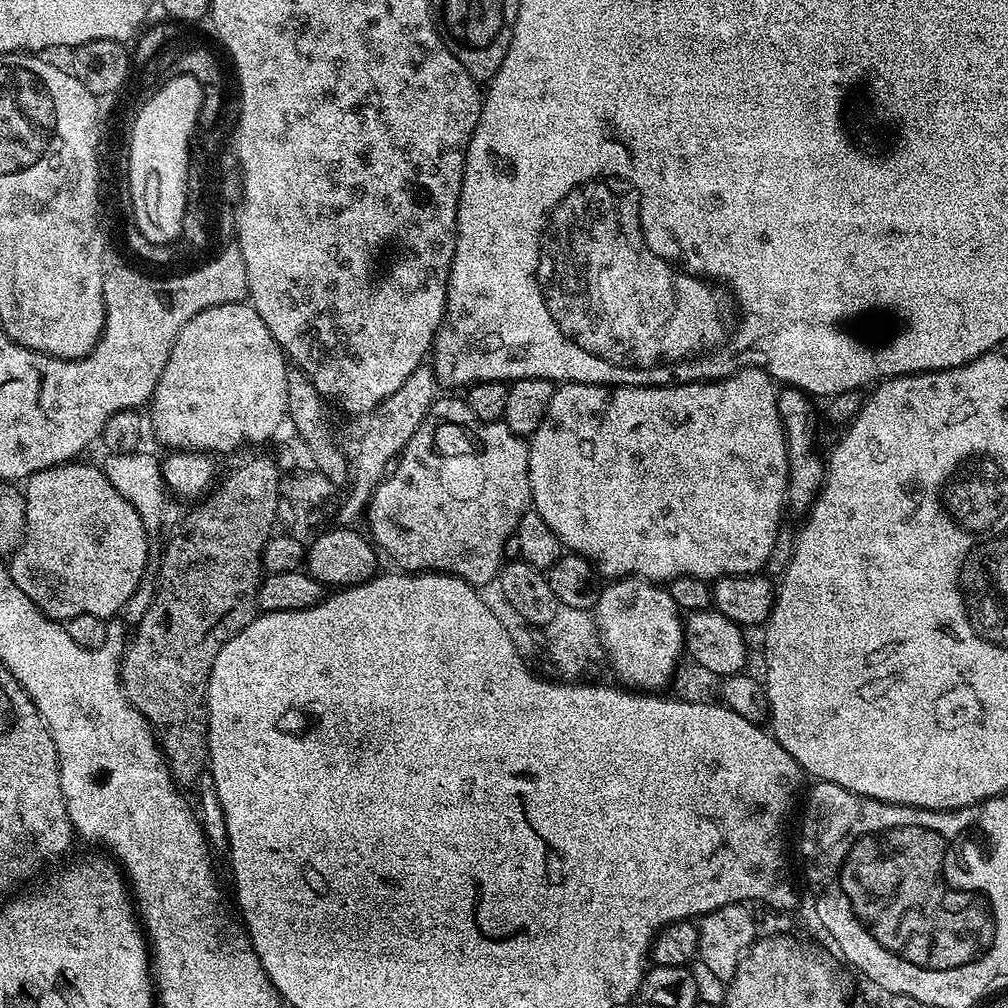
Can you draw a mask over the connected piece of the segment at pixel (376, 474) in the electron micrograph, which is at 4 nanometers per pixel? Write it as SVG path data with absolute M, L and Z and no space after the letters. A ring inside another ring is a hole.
M423 364L414 370L394 394L390 394L365 419L366 426L362 432L356 456L353 455L350 465L348 496L345 495L342 505L334 520L339 527L353 527L356 520L363 517L369 502L376 492L377 486L384 479L391 461L404 448L406 442L414 436L423 418L429 412L430 406L437 399L438 381L431 365Z

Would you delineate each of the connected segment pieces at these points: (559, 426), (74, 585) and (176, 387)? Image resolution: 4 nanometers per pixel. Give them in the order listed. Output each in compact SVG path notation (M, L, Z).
M739 368L732 376L723 376L720 380L702 380L698 384L626 384L623 386L605 386L602 384L560 384L556 393L550 398L550 406L538 426L538 430L532 433L527 441L528 445L528 473L530 474L530 486L532 487L531 507L546 521L546 526L554 530L561 545L569 553L584 556L595 567L601 577L623 578L626 576L638 576L642 580L653 582L667 582L679 576L693 576L709 582L720 576L750 576L761 571L760 568L772 556L776 548L776 535L780 532L780 515L786 512L786 493L788 491L788 441L784 439L784 425L780 423L780 411L776 405L778 399L778 384L770 373L762 368Z
M69 462L38 470L23 485L26 502L26 534L22 546L7 561L14 586L51 620L66 622L78 614L94 614L108 620L123 613L131 595L145 579L150 533L138 511L114 488L103 467Z
M251 303L223 304L202 310L182 326L170 358L166 358L166 370L162 370L162 378L158 378L150 401L151 435L153 432L168 450L205 454L232 452L247 444L260 444L286 424L289 367L284 351L274 342L270 330L266 330L266 322L258 318Z

